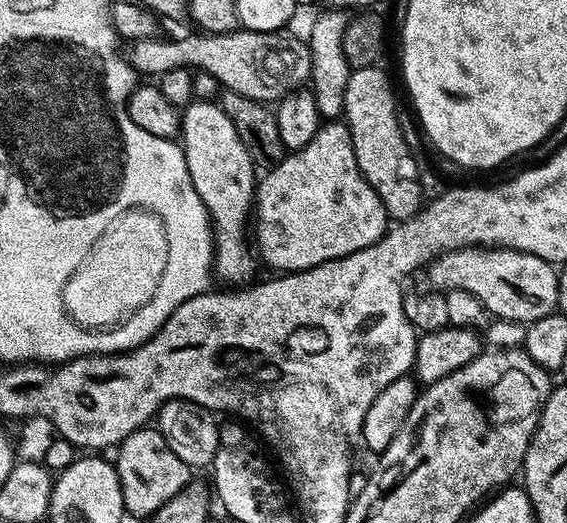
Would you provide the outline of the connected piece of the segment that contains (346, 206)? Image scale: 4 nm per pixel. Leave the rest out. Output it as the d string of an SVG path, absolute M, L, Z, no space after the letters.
M328 120L321 125L317 134L305 147L300 150L291 151L286 157L267 171L268 174L259 179L258 185L254 190L254 222L256 218L256 242L254 238L254 246L260 249L260 254L264 257L264 262L268 266L273 266L276 272L295 272L298 270L309 270L315 266L320 266L323 262L332 262L336 258L345 258L354 252L358 252L362 248L370 248L370 244L374 244L390 230L390 219L386 208L382 204L382 200L378 200L378 192L374 192L374 188L366 180L366 176L362 176L362 172L358 168L358 160L354 156L354 148L350 140L350 132L348 127L340 120Z

